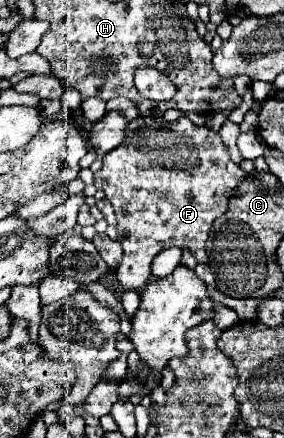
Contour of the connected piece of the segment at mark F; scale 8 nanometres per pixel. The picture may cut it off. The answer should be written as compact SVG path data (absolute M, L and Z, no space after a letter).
M186 115L170 123L166 123L164 119L154 119L144 125L136 121L128 123L124 143L104 155L104 165L94 175L94 185L96 189L104 191L106 199L112 203L118 219L118 229L122 233L118 237L118 243L124 249L124 257L120 267L116 269L118 283L124 289L140 291L150 279L150 263L154 255L168 247L188 247L196 255L198 262L210 267L204 244L210 227L214 219L226 211L228 197L246 177L248 173L244 173L238 165L232 163L230 149L222 143L220 133L206 125L194 125Z

